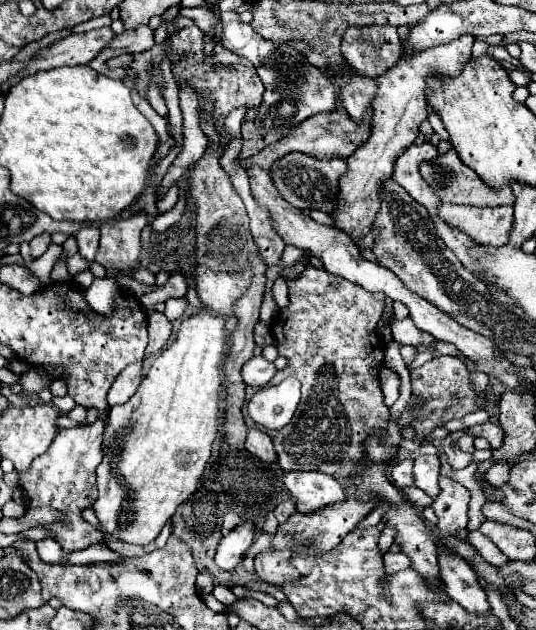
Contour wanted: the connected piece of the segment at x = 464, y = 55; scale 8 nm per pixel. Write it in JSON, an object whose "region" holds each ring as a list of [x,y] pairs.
{"region":[[[462,35],[446,45],[438,45],[416,53],[410,59],[398,61],[394,69],[388,69],[382,77],[378,77],[378,95],[374,99],[374,115],[370,123],[370,137],[368,141],[356,149],[348,159],[348,173],[340,179],[340,193],[338,193],[338,211],[334,213],[336,227],[346,231],[354,241],[364,237],[364,233],[374,223],[374,217],[380,209],[380,191],[384,179],[390,179],[394,173],[396,159],[406,151],[408,145],[414,143],[418,137],[418,127],[428,115],[428,101],[426,101],[426,77],[458,77],[466,61],[470,61],[474,45],[474,35]]]}

